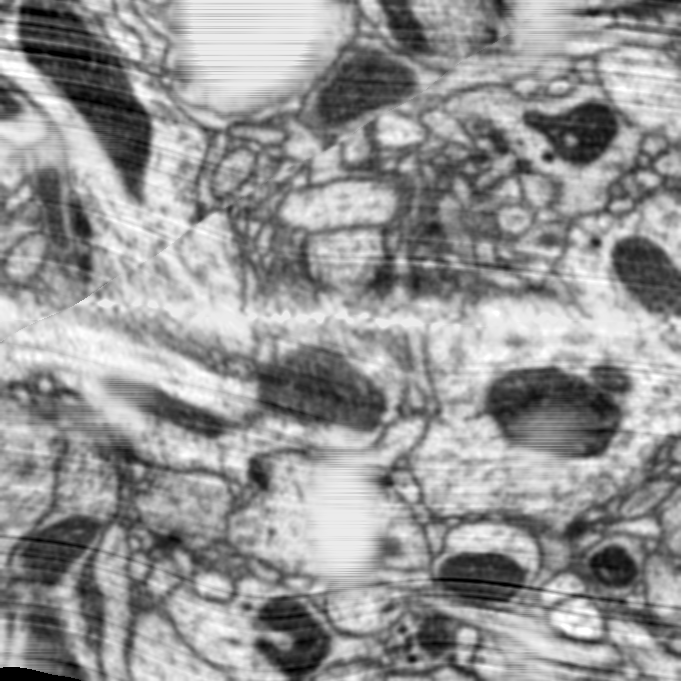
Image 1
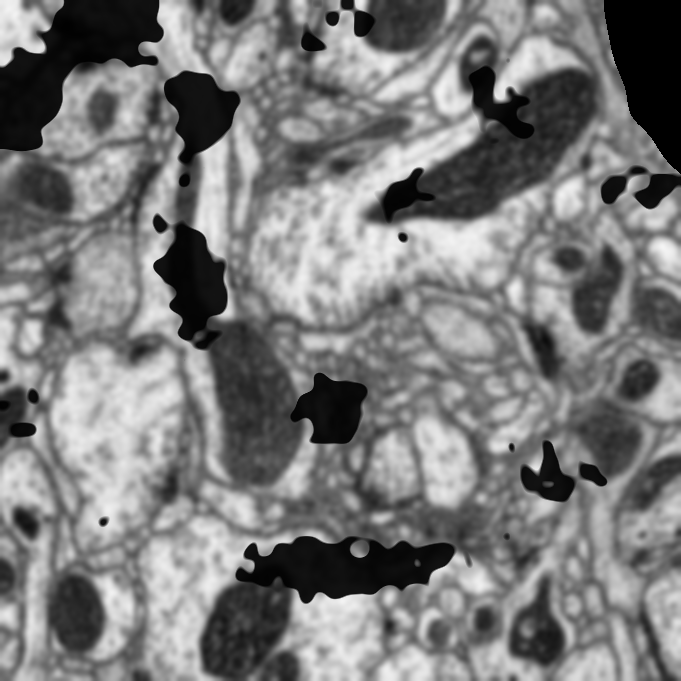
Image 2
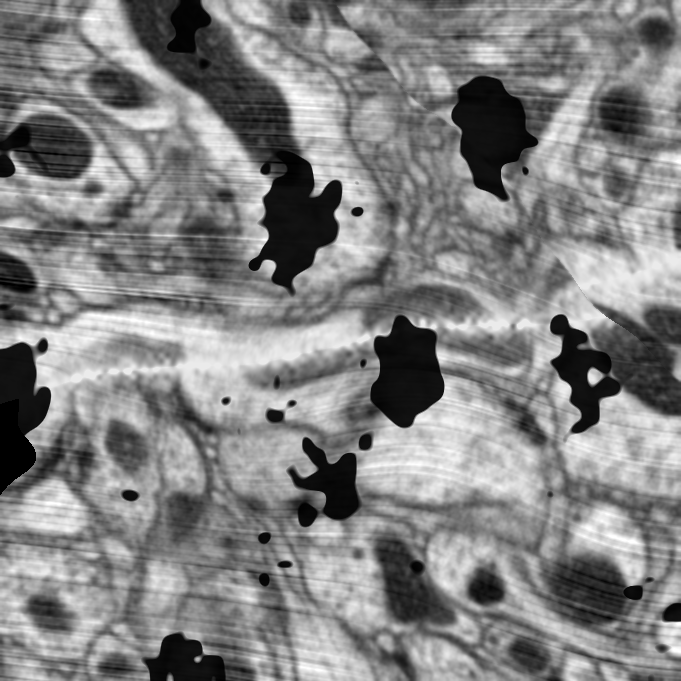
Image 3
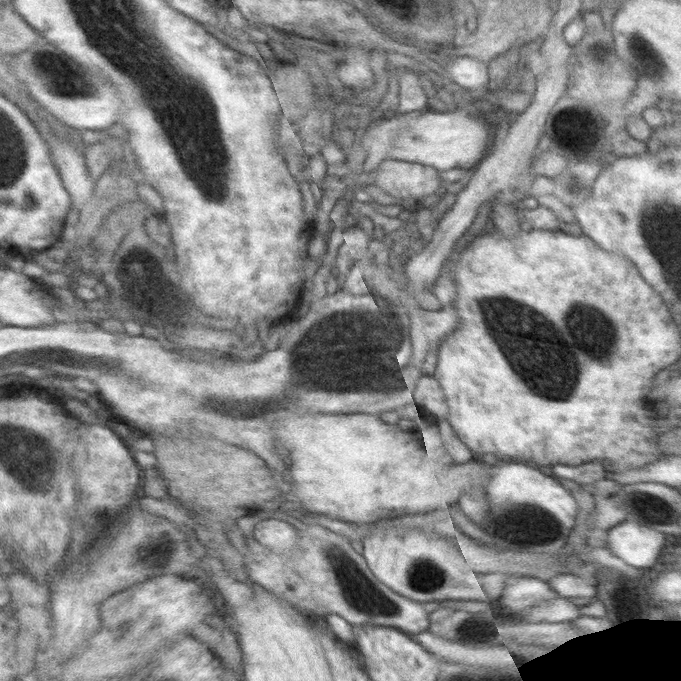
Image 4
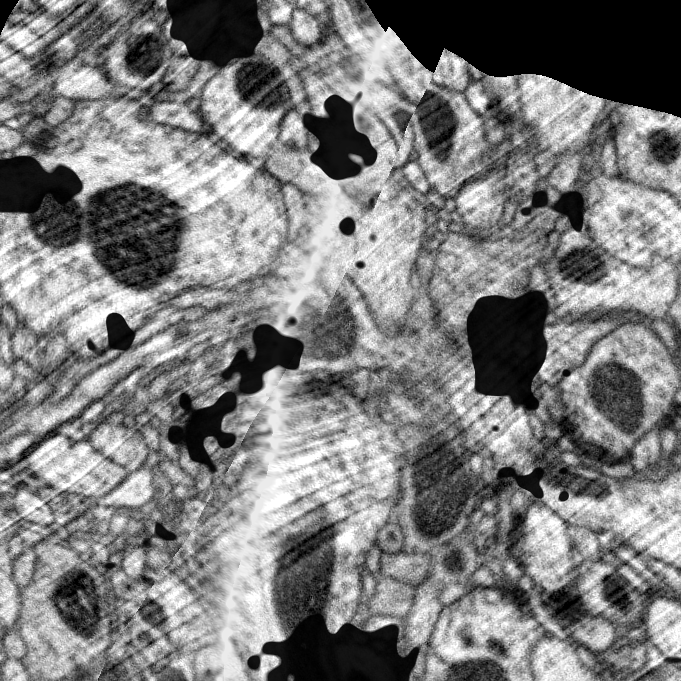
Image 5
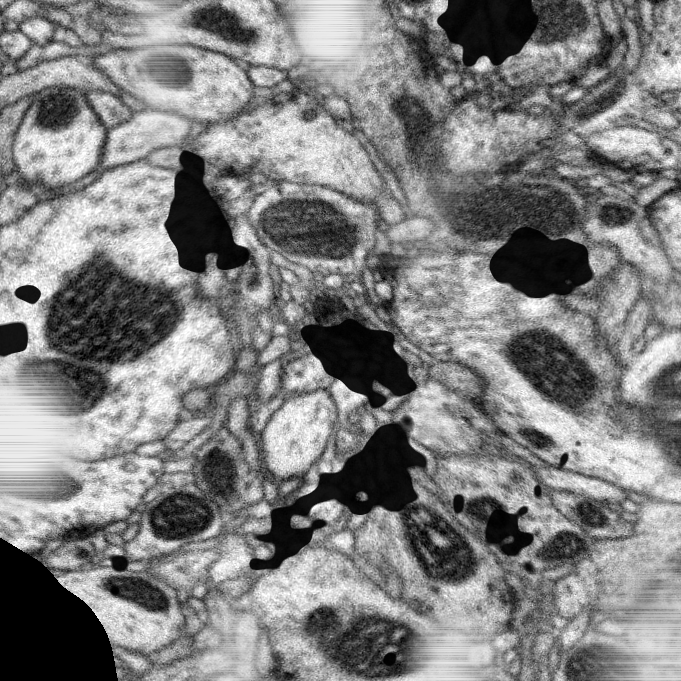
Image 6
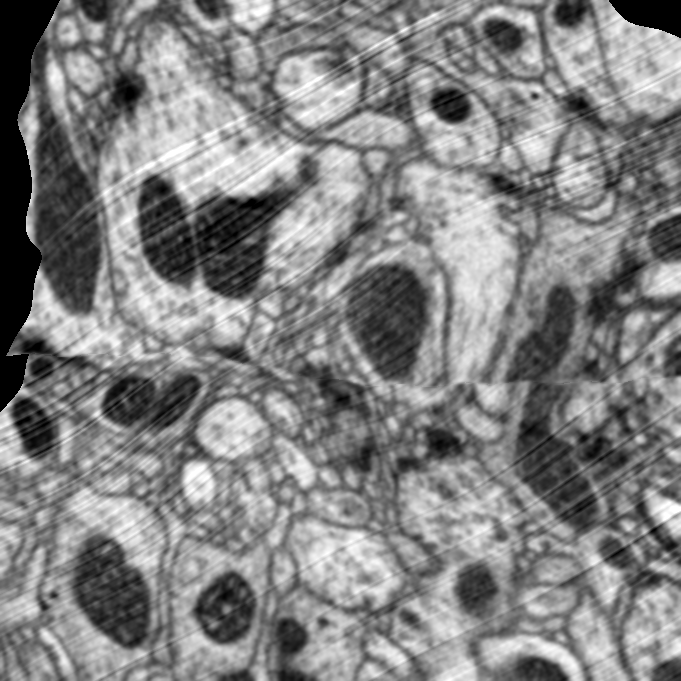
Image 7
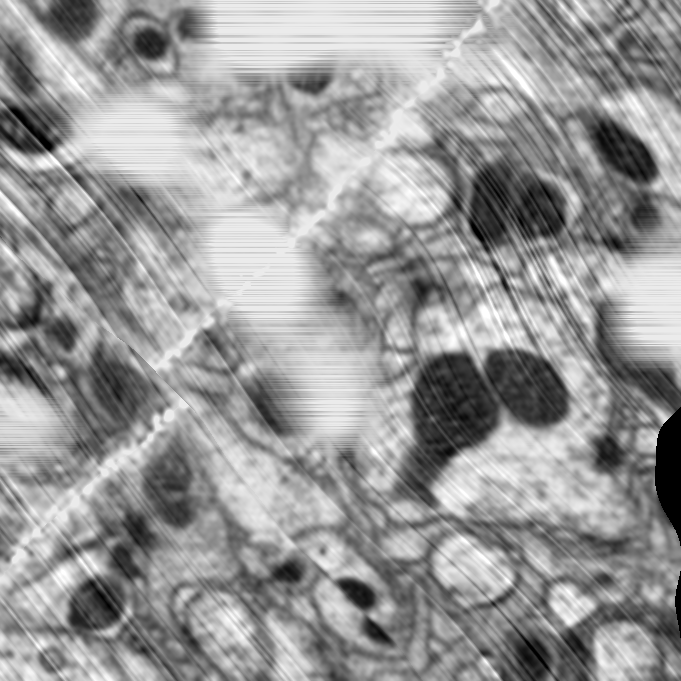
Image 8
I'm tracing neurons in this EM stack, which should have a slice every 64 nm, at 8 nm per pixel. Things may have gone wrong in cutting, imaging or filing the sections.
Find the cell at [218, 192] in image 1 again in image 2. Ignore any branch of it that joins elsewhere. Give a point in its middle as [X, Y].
[454, 331]

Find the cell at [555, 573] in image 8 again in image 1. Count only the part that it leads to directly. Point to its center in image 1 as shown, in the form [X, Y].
[566, 585]

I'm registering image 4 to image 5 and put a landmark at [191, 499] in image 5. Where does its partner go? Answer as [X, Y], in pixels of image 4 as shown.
[320, 152]

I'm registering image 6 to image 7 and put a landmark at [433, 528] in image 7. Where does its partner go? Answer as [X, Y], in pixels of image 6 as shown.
[454, 337]

